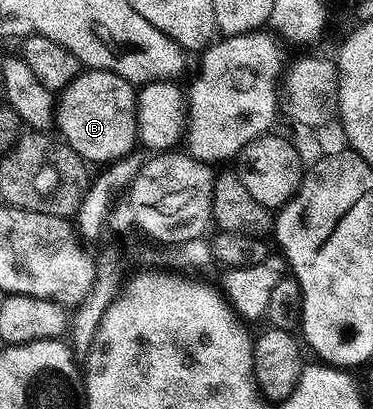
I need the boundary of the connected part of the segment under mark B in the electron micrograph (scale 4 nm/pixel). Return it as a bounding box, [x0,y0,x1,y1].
[56,70,140,165]

